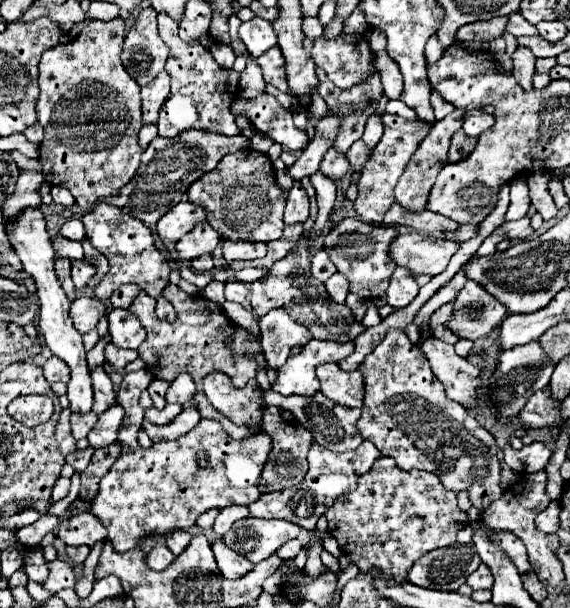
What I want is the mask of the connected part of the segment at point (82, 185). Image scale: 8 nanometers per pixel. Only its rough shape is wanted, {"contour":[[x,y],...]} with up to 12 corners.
{"contour":[[126,24],[42,54],[40,164],[82,212],[142,148]]}

